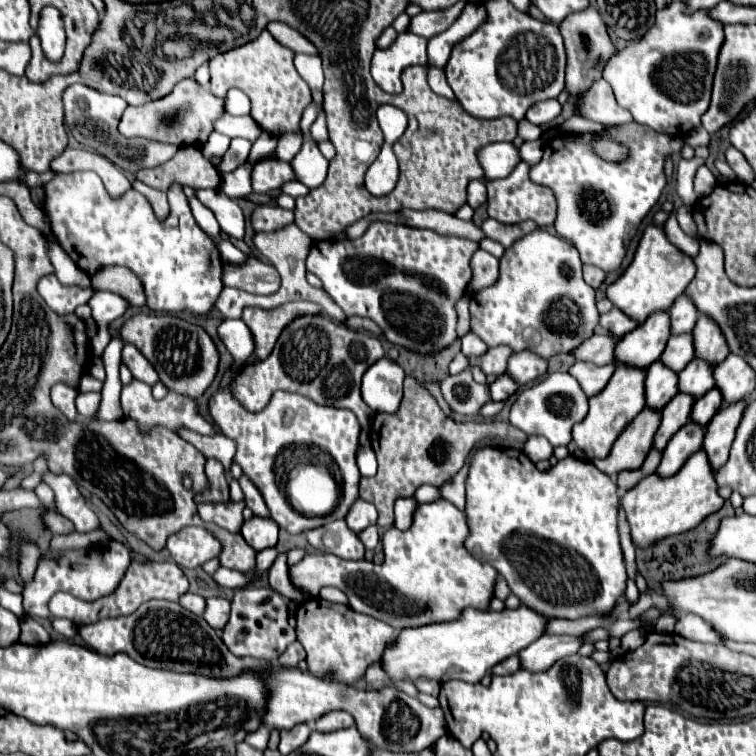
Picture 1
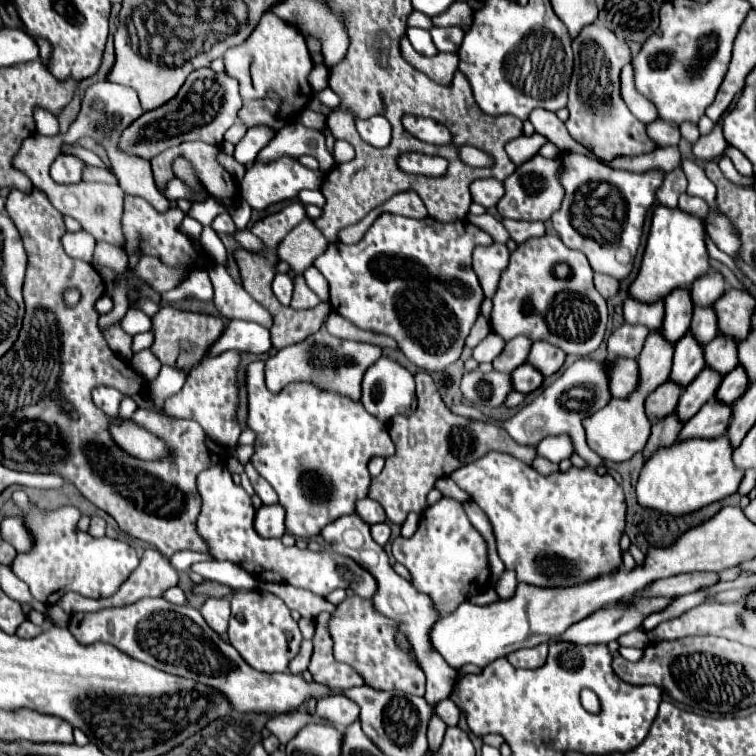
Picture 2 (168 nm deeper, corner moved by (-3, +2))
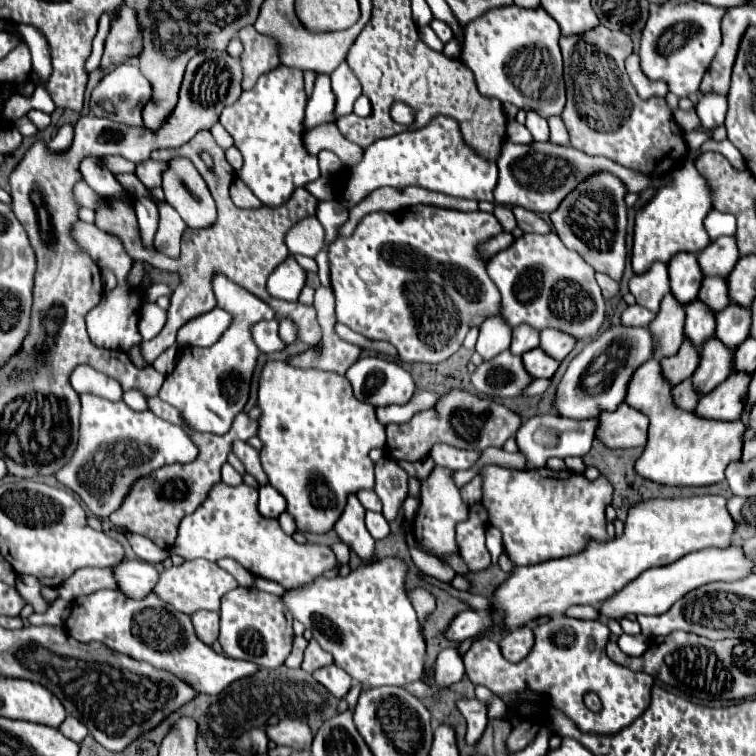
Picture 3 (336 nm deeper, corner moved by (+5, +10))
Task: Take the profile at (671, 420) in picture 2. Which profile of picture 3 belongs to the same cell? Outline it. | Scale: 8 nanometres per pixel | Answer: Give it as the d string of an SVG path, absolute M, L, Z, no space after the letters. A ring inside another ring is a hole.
M685 379L683 383L675 385L673 387L673 403L679 407L679 409L689 409L693 411L695 405L699 401L699 395L693 391L693 385L691 385L691 379Z

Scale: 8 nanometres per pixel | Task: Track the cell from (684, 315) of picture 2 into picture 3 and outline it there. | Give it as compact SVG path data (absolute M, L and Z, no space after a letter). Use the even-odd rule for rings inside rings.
M679 253L669 263L669 285L677 303L687 305L697 299L697 291L701 287L703 275L697 263L697 257L691 253Z

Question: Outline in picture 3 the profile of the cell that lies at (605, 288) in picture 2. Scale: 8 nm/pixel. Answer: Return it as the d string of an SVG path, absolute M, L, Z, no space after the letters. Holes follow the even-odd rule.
M595 273L595 279L597 279L597 283L599 283L605 299L611 299L611 297L617 295L617 291L619 291L619 283L617 281L613 281L611 277L605 277L603 273Z

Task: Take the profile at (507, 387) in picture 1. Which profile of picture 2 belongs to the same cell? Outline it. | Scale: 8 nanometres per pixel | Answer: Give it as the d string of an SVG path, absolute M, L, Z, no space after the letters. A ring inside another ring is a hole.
M531 363L519 365L519 367L513 371L513 387L515 387L515 391L531 393L531 391L535 391L537 387L541 387L541 383L543 383L541 371L537 371Z

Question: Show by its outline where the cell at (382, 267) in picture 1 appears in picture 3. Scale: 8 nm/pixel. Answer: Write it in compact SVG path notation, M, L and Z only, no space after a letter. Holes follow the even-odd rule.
M415 205L401 213L375 211L365 215L351 237L335 239L327 251L337 321L365 335L367 339L383 339L393 343L403 361L441 363L449 359L461 347L469 327L481 325L485 317L499 313L501 295L487 277L485 263L481 263L475 253L477 243L497 233L501 233L499 221L491 213L483 211L463 213L431 205ZM361 267L369 267L377 279L361 279Z

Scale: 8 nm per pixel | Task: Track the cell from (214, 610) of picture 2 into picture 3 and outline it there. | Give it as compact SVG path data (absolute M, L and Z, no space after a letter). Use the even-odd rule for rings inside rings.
M197 611L191 615L191 621L197 629L197 637L211 645L219 637L219 613L215 611Z

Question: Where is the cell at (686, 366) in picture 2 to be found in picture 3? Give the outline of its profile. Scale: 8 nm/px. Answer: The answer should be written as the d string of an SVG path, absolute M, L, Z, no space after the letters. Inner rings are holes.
M693 301L685 307L685 337L693 341L693 345L701 347L709 337L713 337L715 315L701 303Z

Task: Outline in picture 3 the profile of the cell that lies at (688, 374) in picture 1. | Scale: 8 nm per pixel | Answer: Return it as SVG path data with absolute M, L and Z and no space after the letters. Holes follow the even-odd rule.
M731 303L727 309L717 313L715 321L717 321L715 337L723 345L737 349L737 345L741 345L741 341L745 341L745 337L749 335L751 313L749 313L749 309L743 309L743 307Z

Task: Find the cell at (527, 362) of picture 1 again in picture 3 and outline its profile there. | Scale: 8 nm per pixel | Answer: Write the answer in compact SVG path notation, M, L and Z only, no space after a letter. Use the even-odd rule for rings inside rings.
M543 329L541 331L541 341L539 341L539 347L549 355L553 357L555 361L561 361L563 357L569 355L569 351L573 349L577 341L573 337L569 337L567 333L561 333L557 329Z

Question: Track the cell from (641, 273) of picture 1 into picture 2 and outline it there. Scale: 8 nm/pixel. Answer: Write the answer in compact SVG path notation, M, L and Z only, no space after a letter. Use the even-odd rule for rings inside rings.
M657 205L653 209L651 231L645 247L645 257L641 263L641 271L633 281L629 293L639 301L657 301L657 297L665 297L677 287L689 287L697 277L709 271L709 253L705 247L705 223L703 219L681 211L679 207L671 209L665 205Z

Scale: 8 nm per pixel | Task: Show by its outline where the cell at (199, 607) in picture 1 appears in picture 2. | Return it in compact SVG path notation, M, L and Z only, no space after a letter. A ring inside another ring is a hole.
M169 587L163 593L163 599L169 601L169 603L175 603L175 605L185 605L187 603L187 597L185 597L185 593L179 587Z

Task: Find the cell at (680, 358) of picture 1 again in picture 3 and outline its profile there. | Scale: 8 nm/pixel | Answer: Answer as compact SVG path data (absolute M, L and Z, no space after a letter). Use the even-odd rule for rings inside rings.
M705 277L697 299L701 299L701 303L705 303L709 309L713 309L713 313L719 313L721 309L725 309L731 303L727 297L727 279Z

